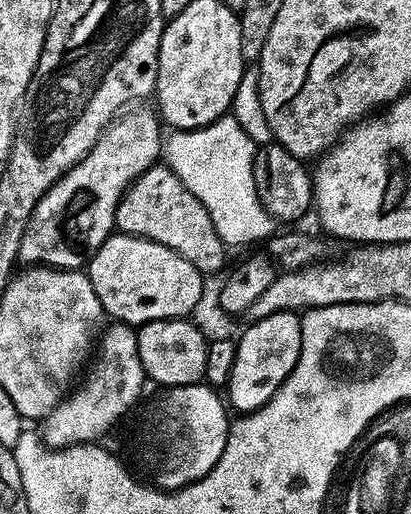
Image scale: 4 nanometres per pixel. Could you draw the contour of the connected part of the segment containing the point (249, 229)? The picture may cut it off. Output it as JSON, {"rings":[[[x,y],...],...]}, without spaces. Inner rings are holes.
{"rings":[[[228,113],[205,129],[175,131],[172,136],[165,143],[166,166],[183,182],[185,189],[209,209],[223,242],[235,249],[246,243],[270,240],[273,220],[257,197],[253,177],[257,146],[244,133],[235,116]]]}

